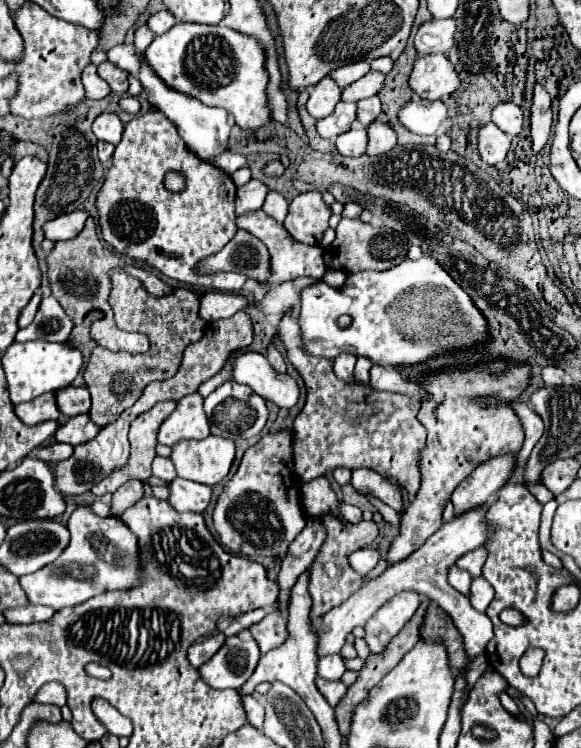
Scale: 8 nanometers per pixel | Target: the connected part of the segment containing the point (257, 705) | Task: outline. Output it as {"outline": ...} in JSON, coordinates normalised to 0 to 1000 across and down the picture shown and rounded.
{"outline":[[[435,930],[422,933],[422,952],[425,952],[425,965],[442,973],[446,979],[453,979],[453,941],[446,936],[439,936]]]}

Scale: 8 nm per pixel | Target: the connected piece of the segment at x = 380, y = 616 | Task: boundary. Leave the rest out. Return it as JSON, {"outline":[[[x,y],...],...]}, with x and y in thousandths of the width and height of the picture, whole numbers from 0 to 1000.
{"outline":[[[701,789],[680,794],[642,821],[642,826],[628,837],[628,858],[635,861],[642,874],[659,874],[673,853],[680,853],[680,848],[687,848],[687,842],[711,826],[721,807],[721,791]]]}

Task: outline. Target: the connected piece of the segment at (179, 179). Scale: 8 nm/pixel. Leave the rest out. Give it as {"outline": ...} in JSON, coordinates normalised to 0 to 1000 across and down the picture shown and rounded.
{"outline":[[[294,227],[294,230],[287,230],[287,233],[284,233],[284,243],[281,243],[281,246],[284,246],[284,249],[287,249],[287,254],[294,254],[294,257],[315,257],[318,238],[315,238],[315,233],[308,233],[308,230]]]}

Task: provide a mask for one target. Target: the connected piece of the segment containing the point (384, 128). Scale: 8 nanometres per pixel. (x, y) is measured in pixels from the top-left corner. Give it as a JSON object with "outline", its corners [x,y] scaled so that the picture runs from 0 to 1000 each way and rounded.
{"outline":[[[649,160],[632,171],[632,179],[635,179],[635,195],[632,195],[635,209],[659,209],[683,195],[683,179],[670,166]]]}

